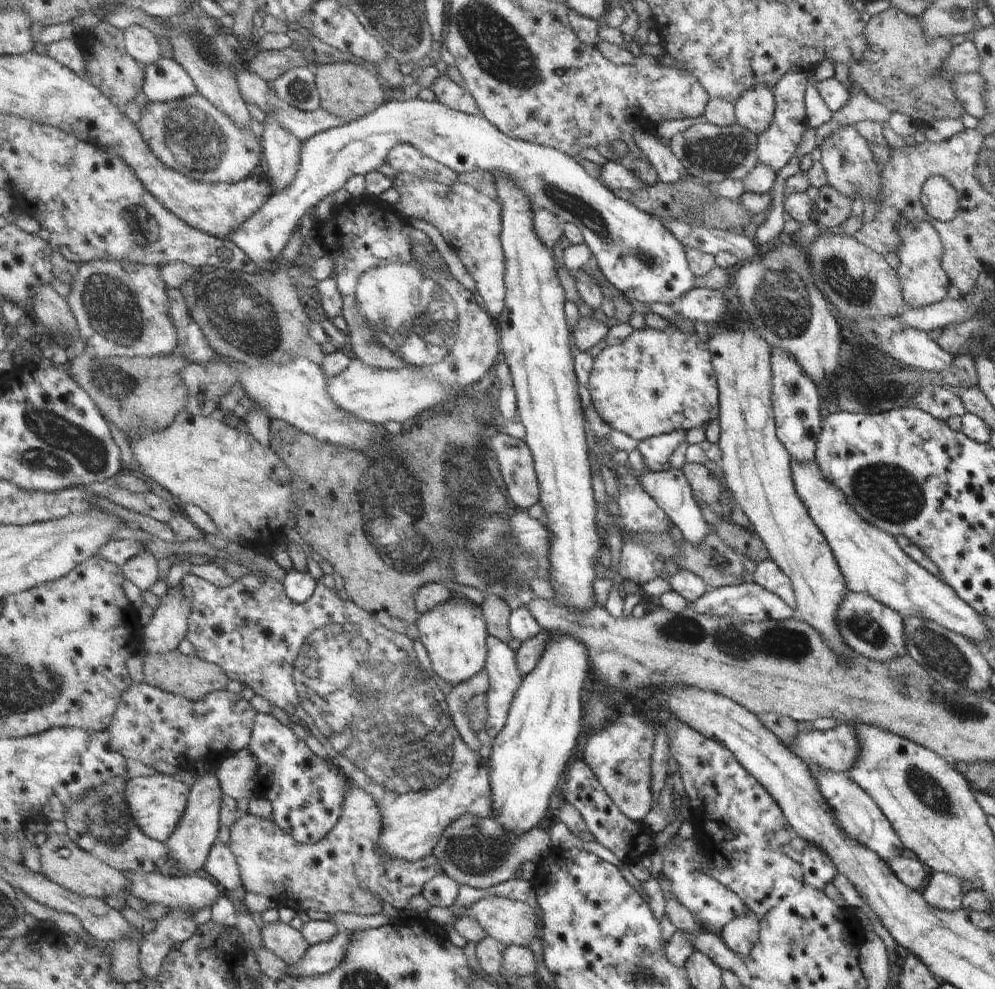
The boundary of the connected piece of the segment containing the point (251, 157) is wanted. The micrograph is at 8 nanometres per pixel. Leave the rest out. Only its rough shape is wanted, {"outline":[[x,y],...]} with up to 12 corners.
{"outline":[[201,93],[147,101],[137,125],[197,182],[247,180],[264,155]]}

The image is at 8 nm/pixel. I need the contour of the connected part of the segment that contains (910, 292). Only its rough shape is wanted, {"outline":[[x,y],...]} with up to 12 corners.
{"outline":[[897,220],[895,269],[911,309],[945,299],[941,241],[927,221]]}

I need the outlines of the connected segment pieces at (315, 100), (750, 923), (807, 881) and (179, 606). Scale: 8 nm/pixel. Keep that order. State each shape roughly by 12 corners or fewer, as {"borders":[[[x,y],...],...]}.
{"borders":[[[291,68],[273,81],[275,94],[305,112],[321,106],[316,73]],[[756,914],[724,925],[718,937],[733,954],[749,958],[759,940]],[[811,842],[800,853],[803,885],[823,892],[835,866]],[[166,588],[144,627],[145,652],[180,648],[191,618],[191,600]]]}

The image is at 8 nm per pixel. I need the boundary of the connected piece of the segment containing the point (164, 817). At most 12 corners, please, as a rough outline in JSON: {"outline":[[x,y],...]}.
{"outline":[[175,776],[131,777],[125,798],[137,826],[166,843],[192,787]]}

